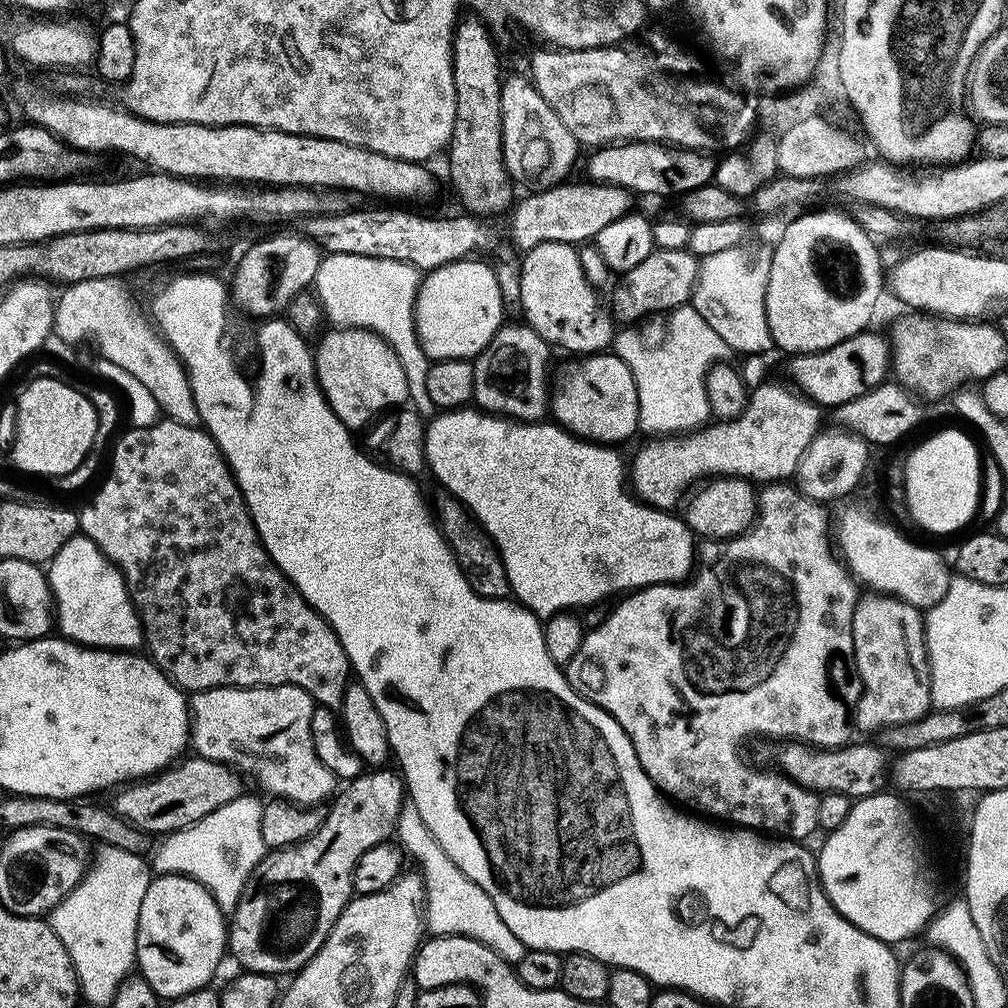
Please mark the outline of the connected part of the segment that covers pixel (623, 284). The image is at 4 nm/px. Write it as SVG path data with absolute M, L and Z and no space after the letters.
M687 247L678 250L656 248L643 262L638 262L638 266L623 273L615 281L612 300L610 299L611 311L617 321L636 322L632 320L640 320L651 312L667 314L673 308L681 308L683 304L691 301L699 273L700 260Z

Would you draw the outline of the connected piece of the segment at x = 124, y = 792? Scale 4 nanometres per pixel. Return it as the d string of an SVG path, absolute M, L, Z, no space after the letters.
M193 755L192 760L188 759L173 763L155 776L125 783L115 793L115 812L143 832L167 834L197 824L202 818L206 818L206 814L214 814L218 806L226 806L245 795L245 777L232 765L214 762L198 755Z

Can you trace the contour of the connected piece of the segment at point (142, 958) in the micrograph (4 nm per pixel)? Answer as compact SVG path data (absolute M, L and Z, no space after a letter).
M161 874L162 876L149 879L148 889L146 894L142 897L142 906L138 910L138 926L136 927L136 964L138 965L139 975L143 976L144 980L150 987L156 991L157 996L163 998L165 1001L172 1001L174 998L178 998L182 994L190 994L194 990L199 988L207 988L213 983L212 975L216 972L216 967L220 964L220 959L223 958L224 952L226 956L226 949L229 947L228 932L230 936L230 928L224 925L226 920L225 913L220 911L218 902L214 902L214 898L208 893L202 885L196 880L192 880L188 876L173 875L173 874Z

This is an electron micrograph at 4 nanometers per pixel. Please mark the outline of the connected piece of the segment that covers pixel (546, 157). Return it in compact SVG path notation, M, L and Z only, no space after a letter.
M527 75L512 76L500 85L500 119L504 132L504 164L513 181L536 180L544 172L544 184L555 186L576 164L578 145L574 134L562 126L558 114L536 92Z

